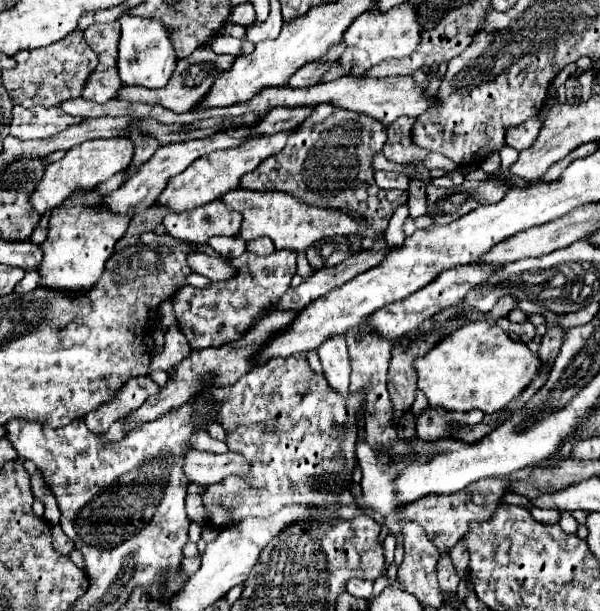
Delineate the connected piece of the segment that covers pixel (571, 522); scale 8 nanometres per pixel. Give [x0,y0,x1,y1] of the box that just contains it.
[558,512,578,534]

